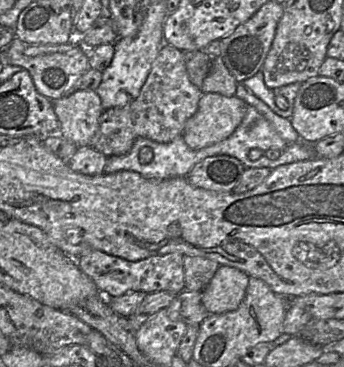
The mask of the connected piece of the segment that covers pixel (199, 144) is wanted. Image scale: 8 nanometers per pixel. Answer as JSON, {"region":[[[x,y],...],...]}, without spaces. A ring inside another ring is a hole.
{"region":[[[204,93],[198,109],[185,123],[183,139],[193,150],[202,149],[228,138],[242,122],[248,104],[236,95],[227,97],[219,93]]]}

